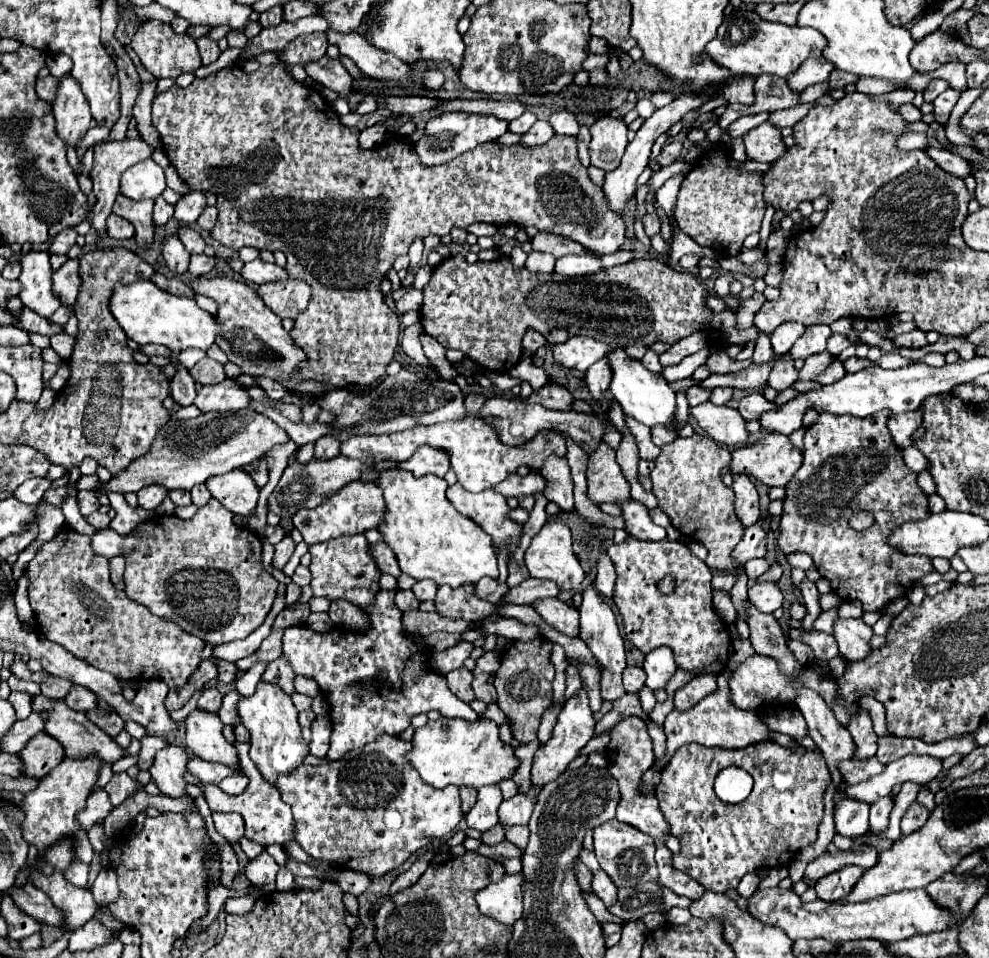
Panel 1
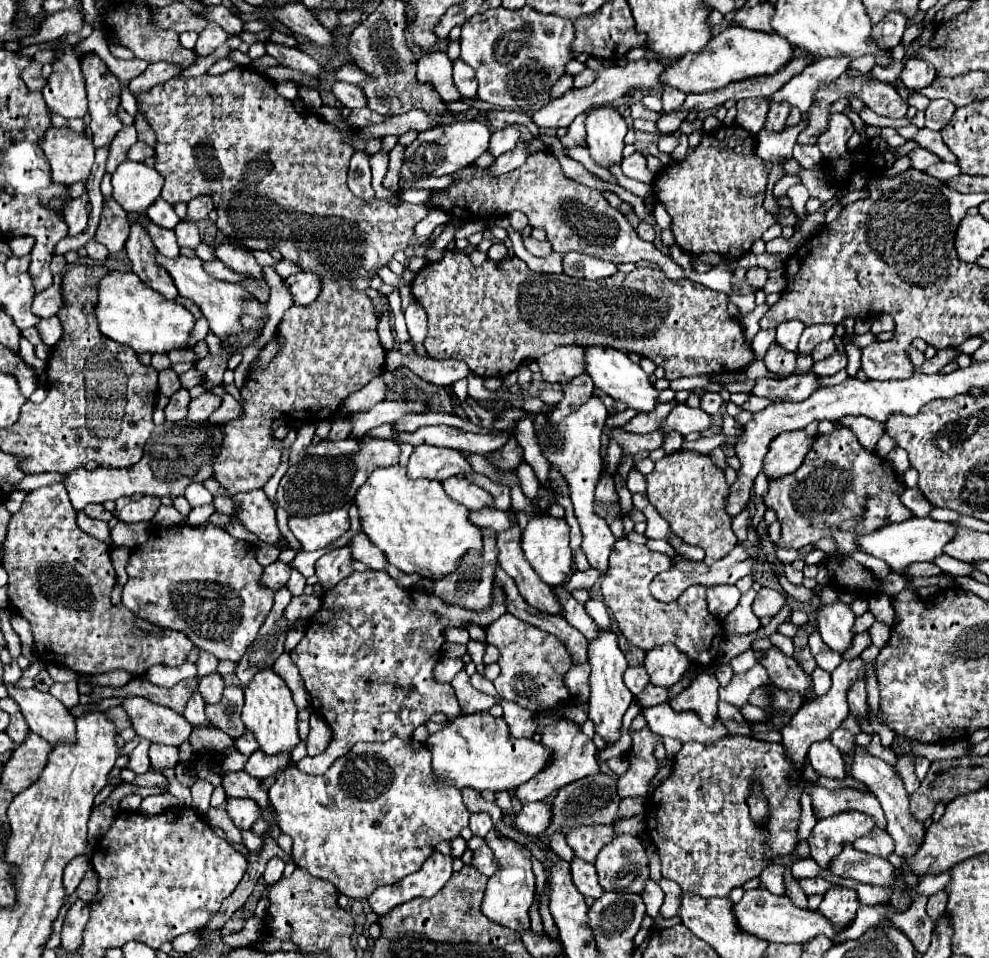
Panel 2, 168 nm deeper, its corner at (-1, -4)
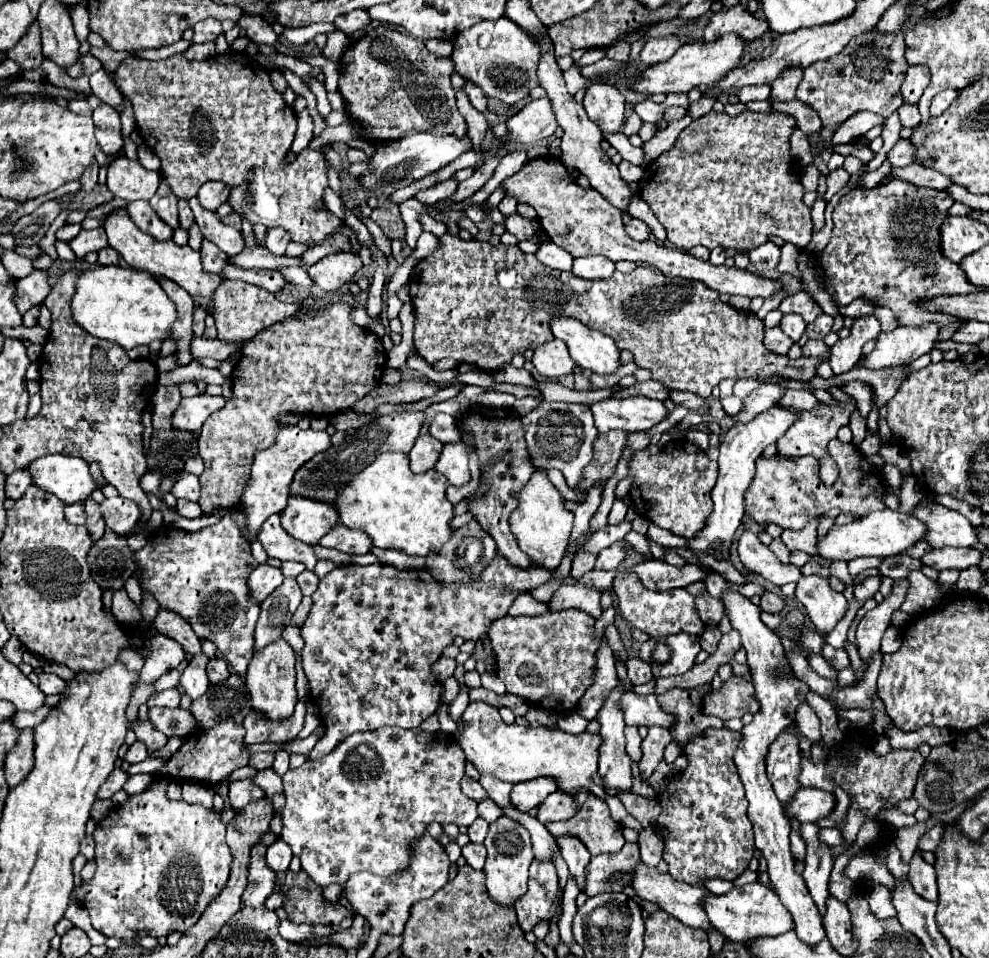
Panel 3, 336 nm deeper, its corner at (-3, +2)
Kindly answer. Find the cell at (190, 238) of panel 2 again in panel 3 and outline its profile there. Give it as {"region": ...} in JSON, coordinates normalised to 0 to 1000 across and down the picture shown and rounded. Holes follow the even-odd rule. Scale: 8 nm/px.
{"region":[[[182,209],[180,211],[180,219],[182,219],[182,238],[190,240],[196,234],[196,225],[194,225],[194,219],[192,219],[190,211],[188,209]]]}

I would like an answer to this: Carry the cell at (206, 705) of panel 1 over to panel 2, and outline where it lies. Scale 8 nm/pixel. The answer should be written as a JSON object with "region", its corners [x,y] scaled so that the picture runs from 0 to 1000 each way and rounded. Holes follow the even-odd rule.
{"region":[[[210,704],[208,708],[202,708],[202,724],[208,731],[208,735],[218,735],[226,720],[226,710],[222,704]]]}

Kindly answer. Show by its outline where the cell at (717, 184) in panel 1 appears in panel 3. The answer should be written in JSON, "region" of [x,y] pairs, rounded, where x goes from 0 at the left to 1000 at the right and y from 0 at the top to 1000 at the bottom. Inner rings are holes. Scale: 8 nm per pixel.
{"region":[[[752,115],[750,119],[738,123],[736,119],[726,119],[726,117],[716,117],[714,121],[702,125],[696,134],[692,134],[684,146],[684,150],[671,159],[667,165],[663,165],[661,169],[657,169],[653,175],[651,175],[651,184],[647,186],[645,190],[645,196],[649,200],[649,207],[655,211],[655,215],[659,217],[659,221],[663,223],[663,228],[667,230],[667,234],[673,238],[675,242],[675,251],[688,259],[688,261],[698,261],[700,257],[714,257],[716,261],[722,261],[722,259],[740,259],[740,261],[746,261],[746,263],[758,263],[762,259],[766,259],[768,255],[777,253],[779,246],[789,246],[791,251],[807,257],[807,259],[815,259],[819,248],[821,248],[821,228],[819,228],[819,217],[811,211],[811,205],[813,205],[813,198],[811,198],[811,192],[805,190],[801,186],[801,180],[805,182],[805,169],[803,165],[799,163],[799,140],[801,140],[801,134],[805,132],[805,125],[797,119],[789,119],[789,117],[781,117],[781,119],[768,119],[768,117],[758,117],[758,115]]]}

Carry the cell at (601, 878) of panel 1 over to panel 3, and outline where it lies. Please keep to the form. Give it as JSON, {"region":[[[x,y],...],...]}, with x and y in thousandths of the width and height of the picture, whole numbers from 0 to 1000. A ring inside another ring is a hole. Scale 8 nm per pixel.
{"region":[[[574,873],[574,877],[566,877],[566,885],[570,885],[568,896],[574,902],[576,914],[584,921],[584,927],[590,929],[593,925],[593,904],[597,902],[597,889],[595,885],[590,885],[590,881],[586,881],[586,877],[578,877],[578,873]]]}

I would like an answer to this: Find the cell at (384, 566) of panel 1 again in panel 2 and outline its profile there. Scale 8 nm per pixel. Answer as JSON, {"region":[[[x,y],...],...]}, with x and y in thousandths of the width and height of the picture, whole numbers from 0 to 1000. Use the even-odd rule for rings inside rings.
{"region":[[[362,555],[362,557],[352,566],[352,570],[354,570],[356,582],[368,587],[368,589],[370,589],[372,593],[376,593],[376,595],[388,595],[388,591],[392,589],[392,587],[390,587],[390,580],[388,580],[388,578],[370,562],[370,557],[366,557],[366,555]]]}

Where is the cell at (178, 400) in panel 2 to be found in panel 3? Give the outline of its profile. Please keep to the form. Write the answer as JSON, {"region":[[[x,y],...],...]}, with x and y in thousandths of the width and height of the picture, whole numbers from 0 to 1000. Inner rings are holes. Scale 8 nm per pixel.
{"region":[[[160,403],[156,409],[156,436],[154,443],[156,447],[172,447],[174,445],[174,434],[178,426],[182,424],[182,409],[178,403]]]}

